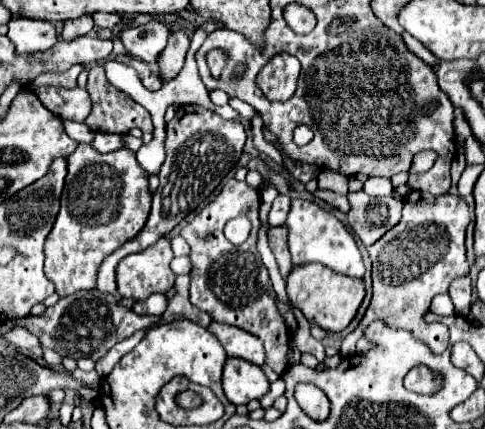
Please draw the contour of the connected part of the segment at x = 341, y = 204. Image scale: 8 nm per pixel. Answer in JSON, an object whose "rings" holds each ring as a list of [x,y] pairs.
{"rings":[[[318,189],[314,195],[316,195],[318,199],[322,199],[322,201],[326,201],[328,205],[332,205],[332,207],[340,209],[342,213],[346,213],[346,211],[350,209],[348,199],[346,199],[346,197],[342,197],[342,195],[338,195],[338,193],[334,193],[334,191],[324,191],[324,189]]]}

